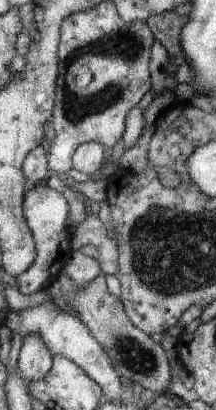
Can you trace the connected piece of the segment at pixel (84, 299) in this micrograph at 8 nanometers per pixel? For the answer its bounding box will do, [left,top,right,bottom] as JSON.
[52,270,170,392]

